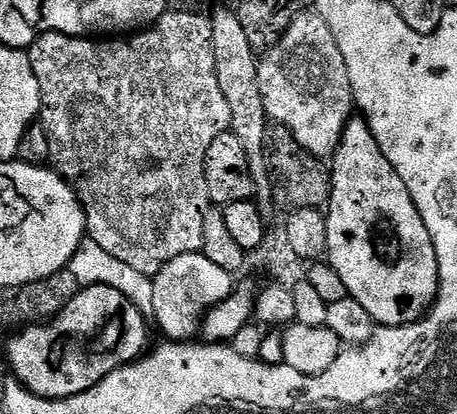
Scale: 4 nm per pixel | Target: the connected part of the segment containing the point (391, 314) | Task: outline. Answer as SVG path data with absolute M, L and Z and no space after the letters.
M361 116L351 117L347 121L346 131L342 133L342 143L338 145L338 151L332 156L330 201L326 214L326 227L328 228L328 244L326 245L325 257L328 259L328 263L337 275L344 280L349 297L355 298L360 304L360 308L364 308L368 312L368 316L372 316L379 327L407 326L413 322L422 321L424 315L434 305L438 297L438 257L436 256L434 241L412 200L412 196L408 192L408 188L404 184L404 180L400 180L396 168L392 168L392 164L388 164L384 152L380 152L380 144L376 144L376 140L372 136L370 125Z

